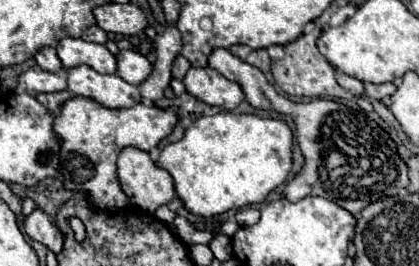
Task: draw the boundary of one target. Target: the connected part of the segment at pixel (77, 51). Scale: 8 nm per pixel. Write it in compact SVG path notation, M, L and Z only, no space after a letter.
M67 37L67 39L61 39L55 49L63 63L63 69L87 65L101 75L115 73L115 69L117 69L115 57L107 51L107 47L103 47L99 43L87 43L83 39Z

